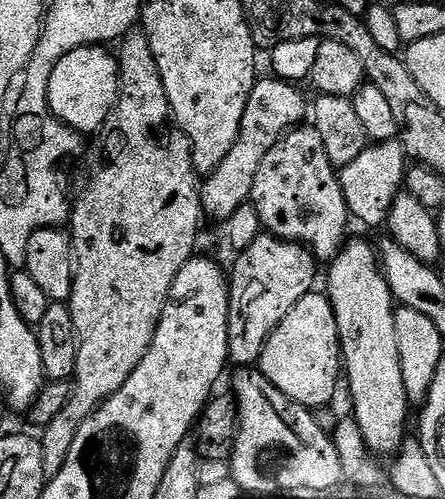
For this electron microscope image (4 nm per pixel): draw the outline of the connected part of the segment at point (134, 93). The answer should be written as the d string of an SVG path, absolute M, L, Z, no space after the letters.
M142 29L131 31L128 35L123 36L118 47L119 100L115 103L110 117L107 118L106 123L101 128L101 134L98 136L98 138L100 137L99 144L96 145L95 156L91 159L91 176L87 179L87 188L80 193L79 200L74 200L69 216L71 253L75 257L75 280L73 281L69 306L73 317L73 329L79 344L77 345L77 365L73 376L73 394L69 397L65 409L61 409L61 413L57 413L57 417L53 417L53 421L49 421L49 425L42 428L39 439L41 461L44 462L45 467L44 477L47 481L57 477L57 473L61 473L61 465L65 465L65 457L69 457L69 449L73 449L73 441L77 441L77 433L84 421L109 397L113 397L113 393L117 393L117 389L121 389L121 385L125 385L125 381L129 381L133 369L137 369L137 365L141 365L145 353L149 353L149 345L157 333L161 313L167 304L169 289L173 289L173 281L177 277L177 273L181 273L184 265L196 254L195 238L199 235L199 219L201 220L201 179L191 160L191 146L187 138L183 136L183 132L175 126L172 120L169 97L165 97L165 85L161 81L161 73L157 69L157 61L153 57L153 49L147 40L147 32Z

